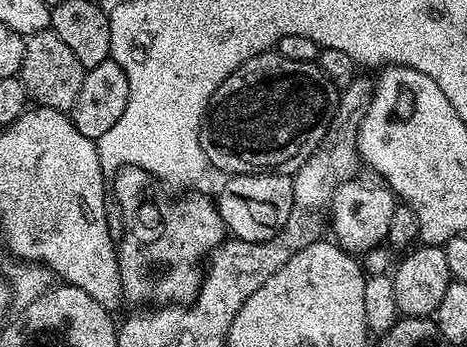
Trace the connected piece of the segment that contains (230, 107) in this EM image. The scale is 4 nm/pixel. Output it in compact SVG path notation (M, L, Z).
M276 50L264 51L255 57L251 57L246 63L239 65L239 69L235 69L235 73L231 73L231 77L227 77L227 81L223 81L223 85L219 85L219 89L215 89L213 100L210 101L209 107L205 111L205 119L201 123L201 148L205 154L208 166L210 168L218 167L219 170L225 171L224 174L226 176L267 175L270 173L292 176L293 172L298 171L303 164L309 162L309 158L311 158L317 146L323 141L323 137L335 117L338 94L338 87L322 73L321 68L316 63L287 61L287 57L278 55Z

